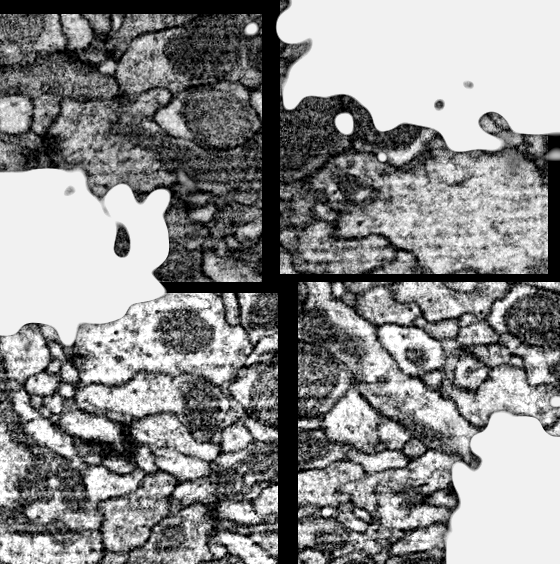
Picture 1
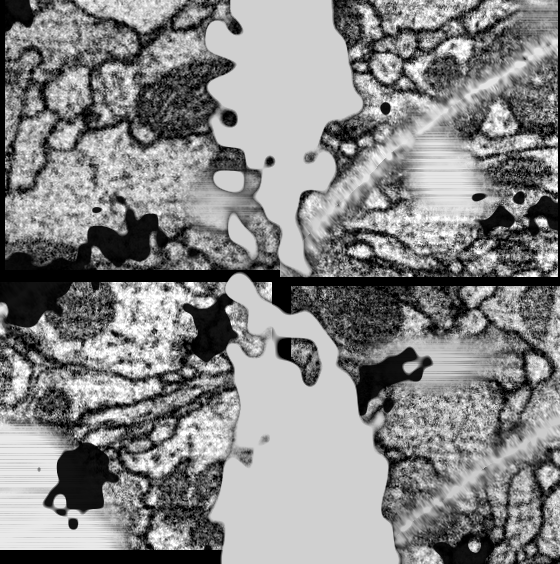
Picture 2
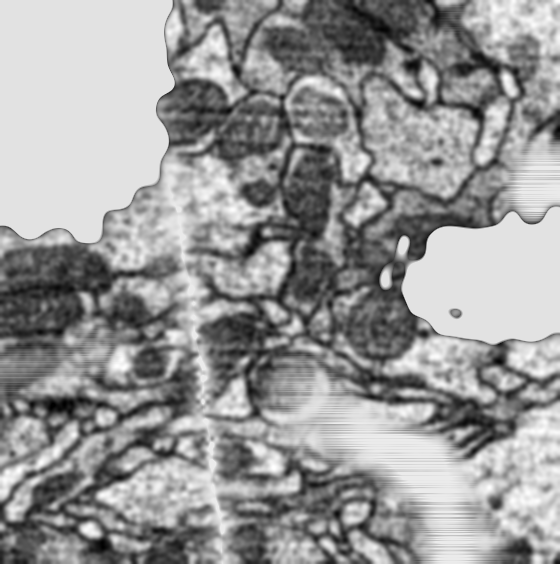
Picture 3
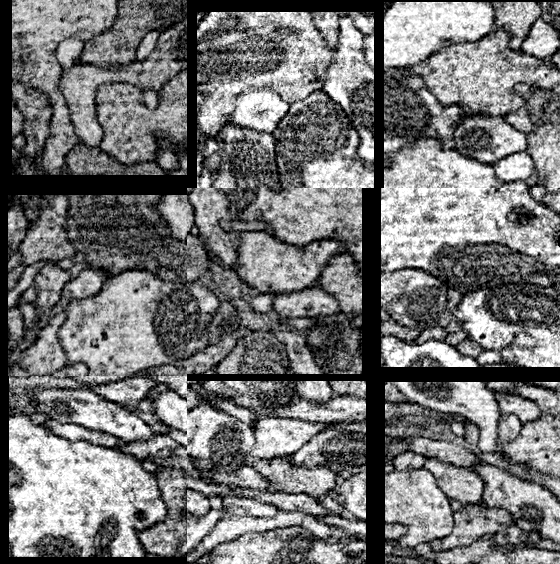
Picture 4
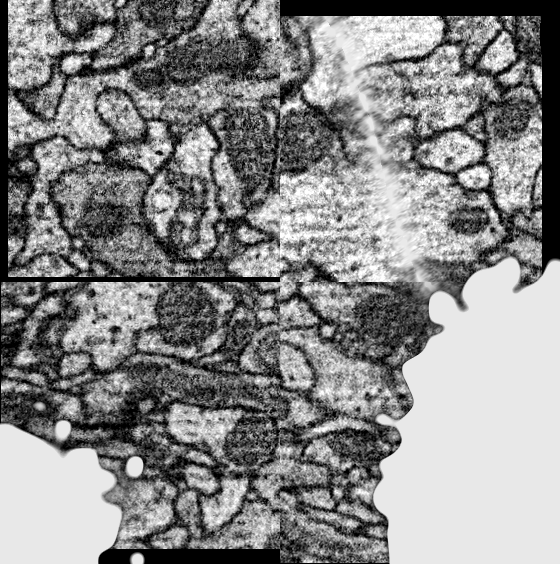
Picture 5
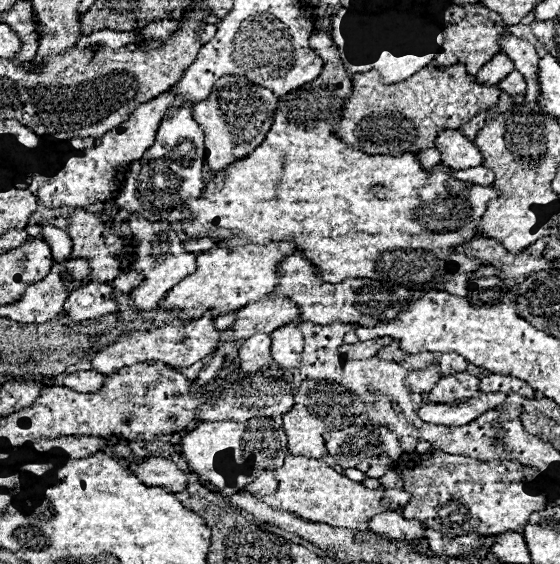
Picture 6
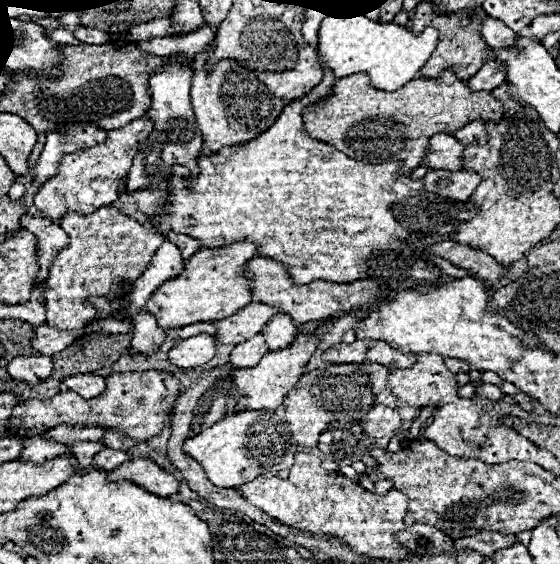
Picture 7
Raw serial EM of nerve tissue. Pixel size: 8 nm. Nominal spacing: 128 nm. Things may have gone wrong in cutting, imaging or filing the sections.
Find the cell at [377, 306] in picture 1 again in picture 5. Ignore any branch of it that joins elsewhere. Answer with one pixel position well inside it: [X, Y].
[289, 315]

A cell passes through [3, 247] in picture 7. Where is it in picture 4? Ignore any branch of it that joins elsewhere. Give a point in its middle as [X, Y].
[49, 281]

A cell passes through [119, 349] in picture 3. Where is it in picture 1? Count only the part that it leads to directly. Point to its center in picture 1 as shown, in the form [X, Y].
[416, 352]

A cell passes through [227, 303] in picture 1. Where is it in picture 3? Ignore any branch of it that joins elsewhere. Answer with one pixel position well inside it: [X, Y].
[319, 326]

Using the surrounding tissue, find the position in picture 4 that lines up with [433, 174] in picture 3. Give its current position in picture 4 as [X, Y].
[139, 152]

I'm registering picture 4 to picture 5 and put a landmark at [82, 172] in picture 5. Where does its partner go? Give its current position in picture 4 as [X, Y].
[82, 155]

